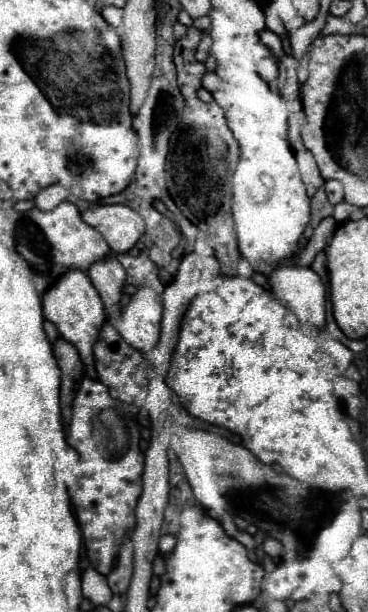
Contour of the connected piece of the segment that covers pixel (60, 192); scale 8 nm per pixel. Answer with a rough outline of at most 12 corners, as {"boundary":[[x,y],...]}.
{"boundary":[[53,183],[37,193],[35,205],[55,209],[69,195],[67,187]]}

